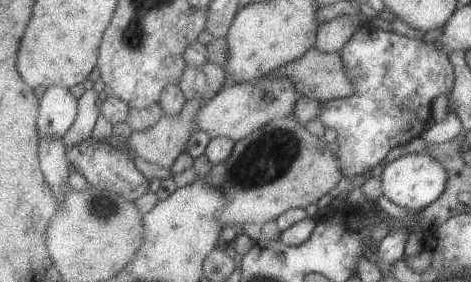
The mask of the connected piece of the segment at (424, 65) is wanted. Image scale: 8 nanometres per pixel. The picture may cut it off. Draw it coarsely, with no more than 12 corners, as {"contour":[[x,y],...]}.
{"contour":[[363,24],[340,54],[355,93],[319,101],[343,177],[433,126],[443,50]]}

